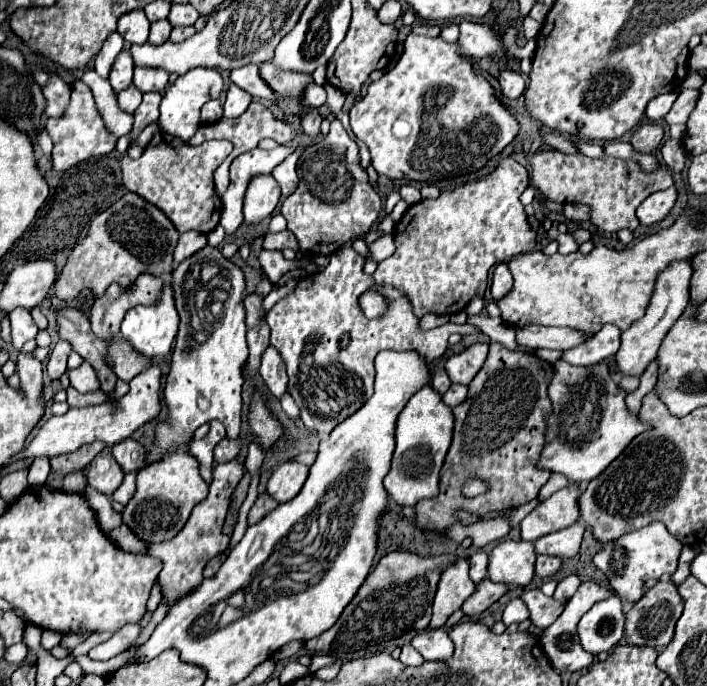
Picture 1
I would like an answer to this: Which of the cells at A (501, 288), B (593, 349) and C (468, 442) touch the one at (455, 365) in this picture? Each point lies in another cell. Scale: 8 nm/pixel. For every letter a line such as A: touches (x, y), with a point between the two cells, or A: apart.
A: apart
B: apart
C: touches (482, 364)

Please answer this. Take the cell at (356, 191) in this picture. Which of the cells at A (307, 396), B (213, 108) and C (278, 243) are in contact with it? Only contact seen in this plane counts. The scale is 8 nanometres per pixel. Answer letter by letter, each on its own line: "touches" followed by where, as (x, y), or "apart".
A: touches (340, 246)
B: apart
C: touches (294, 236)

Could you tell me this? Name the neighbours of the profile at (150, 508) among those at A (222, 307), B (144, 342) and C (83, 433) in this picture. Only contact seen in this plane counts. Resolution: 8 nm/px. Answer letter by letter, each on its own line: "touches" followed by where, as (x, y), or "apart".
A: touches (162, 457)
B: apart
C: apart

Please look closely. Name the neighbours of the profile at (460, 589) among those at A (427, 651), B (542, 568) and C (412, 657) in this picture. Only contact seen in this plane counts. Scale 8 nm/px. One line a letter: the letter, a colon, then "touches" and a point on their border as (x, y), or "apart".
A: touches (435, 628)
B: apart
C: apart

